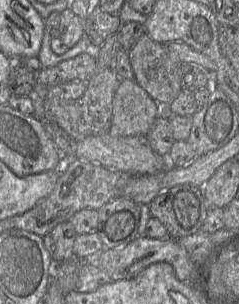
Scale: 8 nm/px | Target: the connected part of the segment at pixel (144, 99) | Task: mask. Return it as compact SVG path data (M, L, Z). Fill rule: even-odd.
M135 79L119 81L113 98L108 134L111 136L146 136L162 107Z

